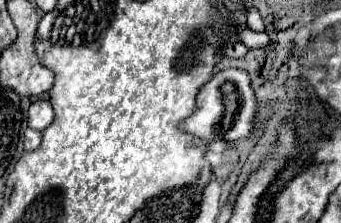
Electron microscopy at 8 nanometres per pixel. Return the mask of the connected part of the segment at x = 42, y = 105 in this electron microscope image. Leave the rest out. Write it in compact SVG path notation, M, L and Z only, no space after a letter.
M37 100L29 106L29 128L45 130L53 122L53 108L49 100Z

